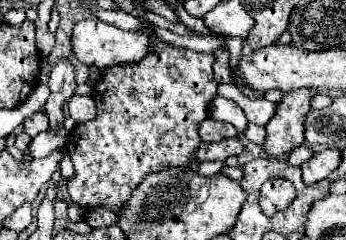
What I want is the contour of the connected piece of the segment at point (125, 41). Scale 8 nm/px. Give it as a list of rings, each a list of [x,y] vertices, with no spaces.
[[[95,17],[91,19],[85,19],[85,21],[79,21],[73,29],[73,37],[71,37],[71,43],[73,43],[73,51],[75,55],[79,57],[81,63],[85,65],[93,65],[97,69],[105,69],[105,67],[113,67],[113,65],[131,65],[131,63],[139,63],[141,59],[145,59],[147,55],[151,55],[151,39],[147,33],[139,31],[123,31],[115,25],[109,25],[109,23],[103,23]]]

